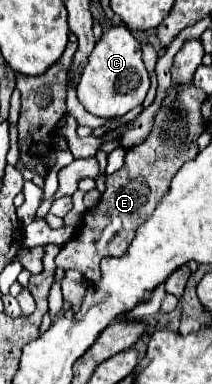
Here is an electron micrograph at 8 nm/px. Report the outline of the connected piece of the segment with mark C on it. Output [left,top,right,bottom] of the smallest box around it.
[77,26,149,118]

